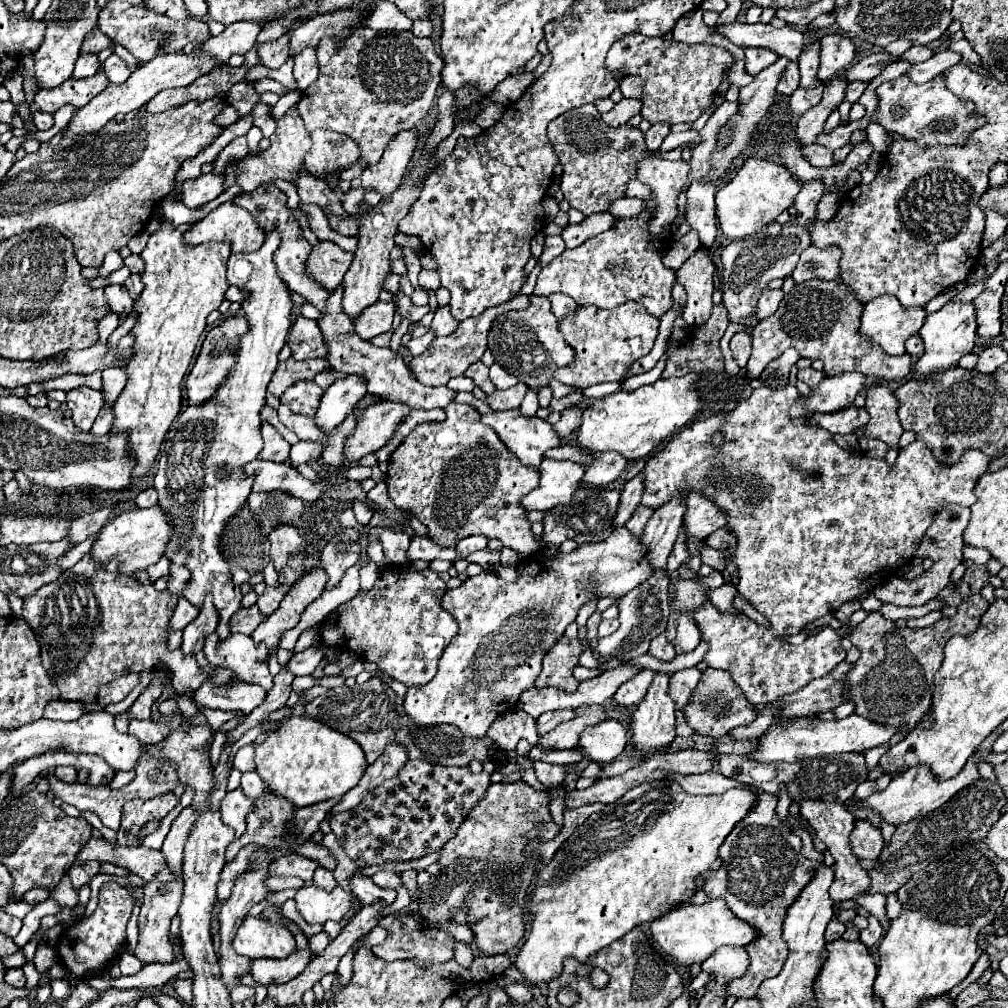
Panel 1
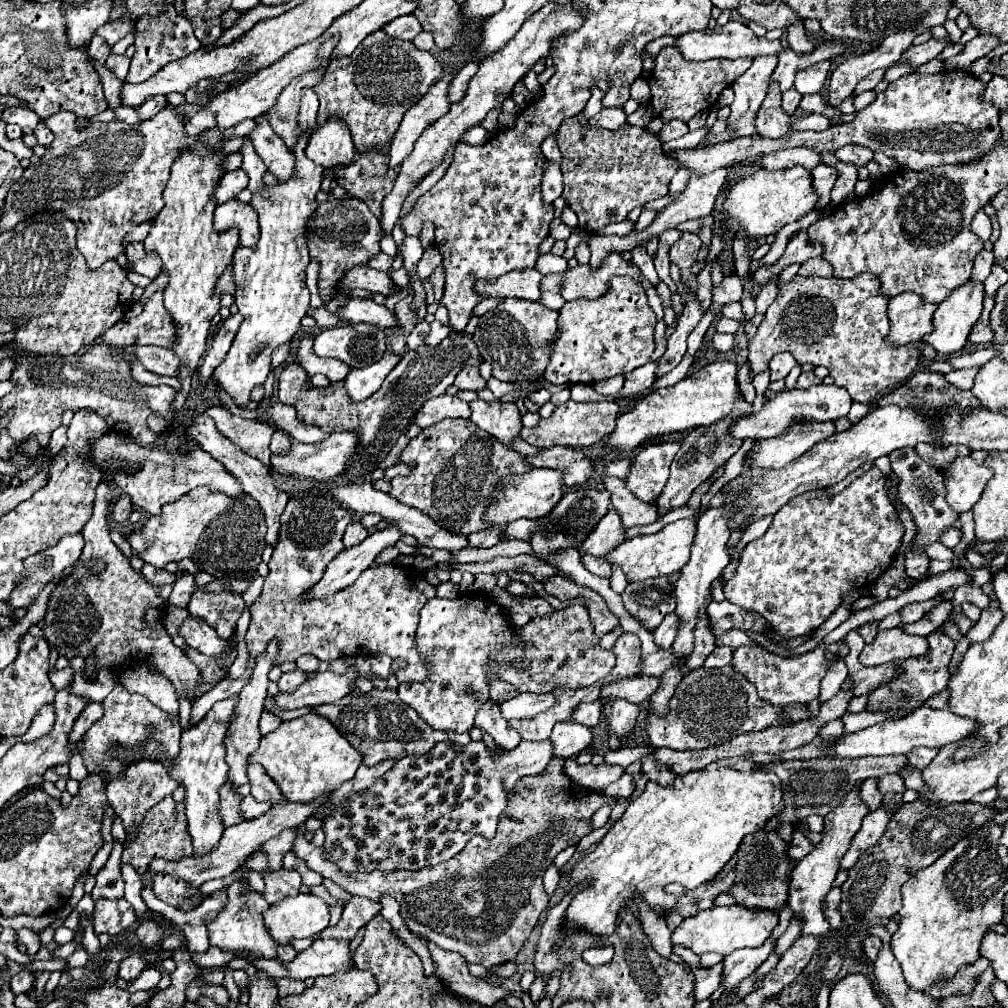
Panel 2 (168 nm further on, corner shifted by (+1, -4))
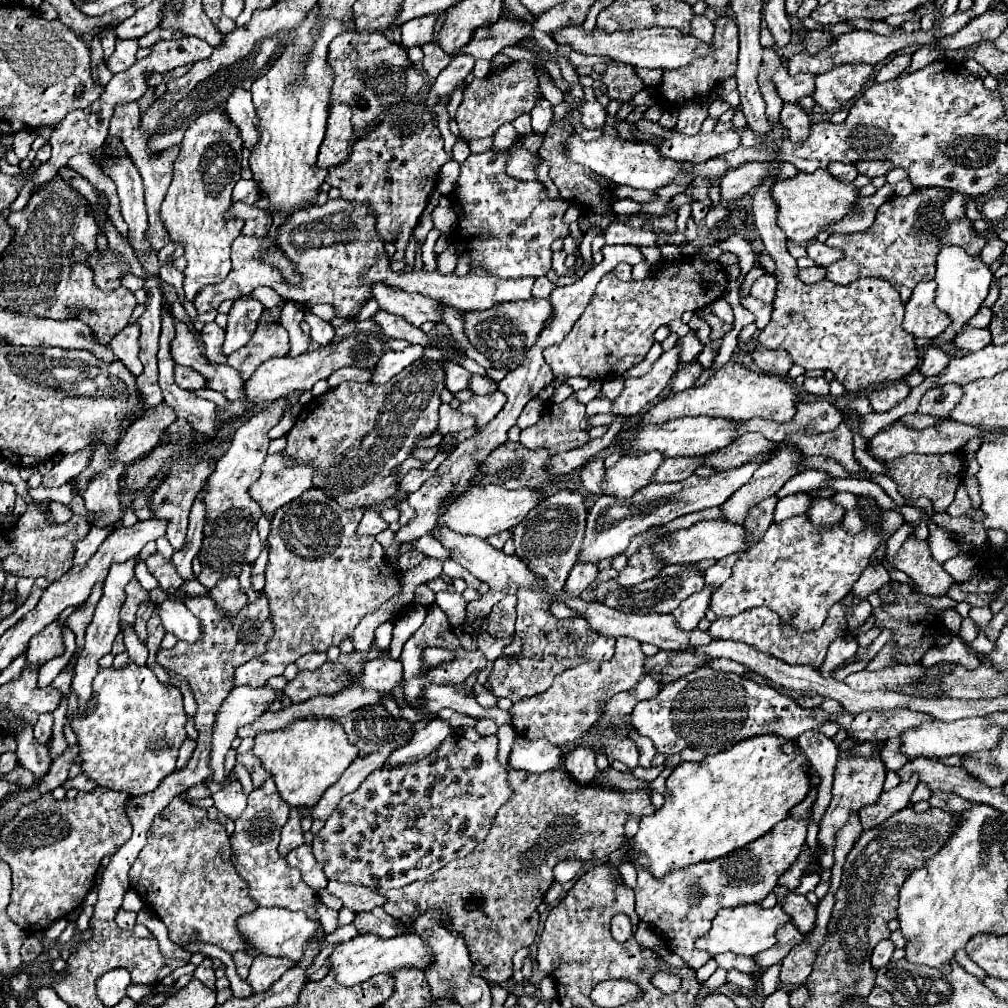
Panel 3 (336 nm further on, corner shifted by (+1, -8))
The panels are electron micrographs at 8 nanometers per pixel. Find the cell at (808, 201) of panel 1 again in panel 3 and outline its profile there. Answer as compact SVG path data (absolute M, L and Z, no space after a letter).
M830 164L828 172L842 182L854 182L854 178L858 176L858 170L854 164Z

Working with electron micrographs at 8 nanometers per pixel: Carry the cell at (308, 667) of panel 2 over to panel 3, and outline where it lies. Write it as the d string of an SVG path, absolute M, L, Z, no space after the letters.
M306 654L296 660L296 666L300 670L316 670L326 662L326 654Z

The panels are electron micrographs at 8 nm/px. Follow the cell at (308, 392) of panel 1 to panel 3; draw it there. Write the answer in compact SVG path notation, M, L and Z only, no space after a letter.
M426 358L416 360L404 368L394 380L386 384L360 384L342 382L338 388L328 390L324 396L312 398L296 418L294 428L288 432L288 446L284 450L284 464L308 464L314 468L314 488L326 492L328 498L338 500L344 510L378 506L398 492L398 478L394 470L414 452L418 438L428 438L438 426L440 392L444 388L442 366Z

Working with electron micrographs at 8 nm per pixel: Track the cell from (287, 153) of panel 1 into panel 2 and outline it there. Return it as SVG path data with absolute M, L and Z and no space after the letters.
M316 68L314 72L306 72L302 76L296 76L290 80L290 84L280 92L276 104L270 108L270 112L264 114L268 124L274 128L274 132L282 138L282 142L292 150L298 138L302 136L302 130L298 126L298 110L300 110L300 90L304 86L314 86L320 82L324 68Z

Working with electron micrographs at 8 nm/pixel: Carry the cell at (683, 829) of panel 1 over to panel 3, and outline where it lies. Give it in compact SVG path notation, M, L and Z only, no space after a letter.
M752 736L750 740L742 740L740 744L734 744L730 750L718 752L714 756L706 756L702 762L696 764L682 762L668 778L670 796L666 796L664 806L656 810L656 814L640 820L640 830L632 838L634 844L628 852L632 856L632 852L638 850L632 856L632 862L646 866L650 874L662 878L666 876L666 872L672 872L674 868L726 856L732 850L738 850L750 844L752 840L764 836L780 820L786 820L790 810L796 804L800 804L812 790L810 760L800 748L794 750L792 754L784 754L782 746L786 742L788 740L782 736Z

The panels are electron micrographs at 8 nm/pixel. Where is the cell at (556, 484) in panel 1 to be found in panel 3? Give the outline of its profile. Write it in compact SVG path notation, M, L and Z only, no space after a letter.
M472 486L466 494L458 496L458 500L454 504L450 504L450 508L446 510L444 516L438 518L438 526L432 532L432 536L438 540L438 532L442 526L450 528L456 534L464 534L464 536L476 536L476 538L490 538L502 530L512 530L514 524L522 522L526 518L526 514L530 512L530 508L534 508L534 504L538 504L540 500L540 492L536 490L506 490L502 486Z

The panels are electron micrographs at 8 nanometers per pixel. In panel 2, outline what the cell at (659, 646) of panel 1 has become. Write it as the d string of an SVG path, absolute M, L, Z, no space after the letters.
M668 614L664 618L664 622L654 630L654 642L658 644L658 648L662 650L668 650L670 644L674 642L674 624L678 620L674 620L674 614Z

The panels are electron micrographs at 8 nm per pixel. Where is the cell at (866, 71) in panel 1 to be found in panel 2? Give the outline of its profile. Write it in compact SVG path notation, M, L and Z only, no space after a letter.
M930 38L928 42L920 44L920 46L910 46L910 48L902 54L902 58L900 58L896 64L908 64L908 66L916 68L916 66L920 66L920 64L924 64L924 62L936 58L936 56L942 52L944 46L946 46L946 42Z

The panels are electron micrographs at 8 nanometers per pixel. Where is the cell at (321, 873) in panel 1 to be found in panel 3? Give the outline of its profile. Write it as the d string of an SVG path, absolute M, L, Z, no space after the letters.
M328 882L326 890L334 896L338 896L344 902L344 908L348 908L352 912L364 912L364 910L372 910L376 906L386 904L386 898L382 898L382 894L378 894L376 890L366 888L366 886Z

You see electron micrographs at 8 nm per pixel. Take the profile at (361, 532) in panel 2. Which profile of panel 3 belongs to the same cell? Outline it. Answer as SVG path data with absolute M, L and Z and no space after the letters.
M366 510L364 518L362 518L360 526L358 526L358 534L360 536L364 536L364 534L376 536L378 532L382 532L386 528L388 528L388 522L384 522L376 510Z

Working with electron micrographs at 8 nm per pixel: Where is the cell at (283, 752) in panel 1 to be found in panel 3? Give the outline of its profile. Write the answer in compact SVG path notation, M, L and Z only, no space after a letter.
M306 716L290 722L282 730L262 732L256 738L252 752L262 760L264 768L272 772L282 800L290 806L310 808L318 804L326 788L330 788L350 762L358 756L358 748L348 742L344 728L324 716Z

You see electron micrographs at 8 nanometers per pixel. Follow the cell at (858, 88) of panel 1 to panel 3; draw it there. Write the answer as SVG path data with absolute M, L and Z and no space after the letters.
M912 52L894 56L892 62L888 62L886 66L880 68L880 72L876 74L874 82L888 82L888 80L894 80L896 76L900 76L900 74L910 66L910 60L912 60Z

